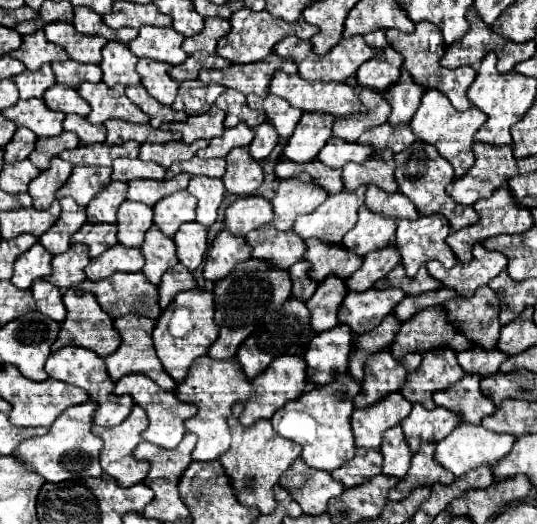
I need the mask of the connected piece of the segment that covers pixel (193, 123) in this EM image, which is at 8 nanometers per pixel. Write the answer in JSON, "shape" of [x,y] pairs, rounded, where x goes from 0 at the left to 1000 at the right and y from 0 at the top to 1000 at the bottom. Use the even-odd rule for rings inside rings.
{"shape":[[[393,200],[393,208],[385,216],[352,223],[345,235],[333,239],[341,269],[359,273],[367,265],[389,269],[397,261],[408,261],[415,254],[415,227],[419,227],[419,216],[412,208],[404,208],[400,200]]]}

